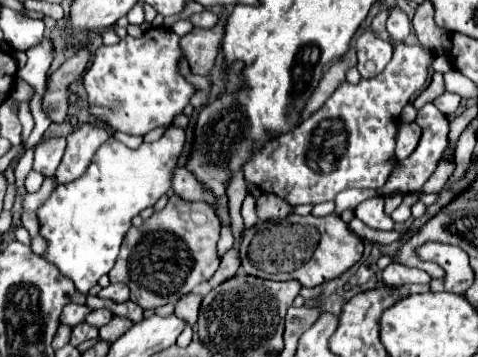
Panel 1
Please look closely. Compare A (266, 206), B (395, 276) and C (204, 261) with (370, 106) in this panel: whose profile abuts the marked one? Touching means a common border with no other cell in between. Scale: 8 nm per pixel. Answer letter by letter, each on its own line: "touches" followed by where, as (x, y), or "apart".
A: touches (278, 196)
B: apart
C: apart

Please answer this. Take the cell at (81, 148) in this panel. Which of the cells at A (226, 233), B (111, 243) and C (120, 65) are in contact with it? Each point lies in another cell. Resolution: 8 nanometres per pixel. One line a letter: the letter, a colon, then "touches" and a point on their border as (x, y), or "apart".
A: apart
B: touches (88, 166)
C: touches (104, 126)

